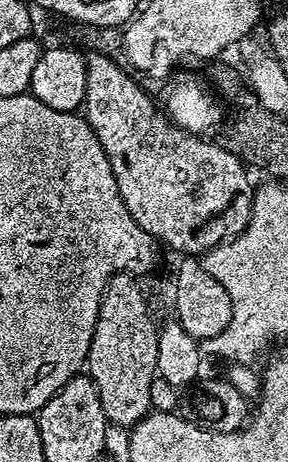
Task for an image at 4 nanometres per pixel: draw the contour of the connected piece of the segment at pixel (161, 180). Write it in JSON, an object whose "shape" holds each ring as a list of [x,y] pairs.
{"shape":[[[91,53],[87,57],[88,92],[84,117],[92,132],[96,132],[96,138],[108,156],[108,164],[112,164],[112,176],[116,176],[116,188],[120,188],[130,218],[159,243],[167,242],[182,256],[201,256],[212,247],[242,234],[252,216],[256,189],[242,167],[243,159],[225,146],[219,146],[217,141],[210,139],[209,142],[209,137],[191,134],[183,126],[171,122],[159,103],[157,106],[146,95],[145,88],[133,78],[135,75],[122,66],[117,66],[106,54]]]}

